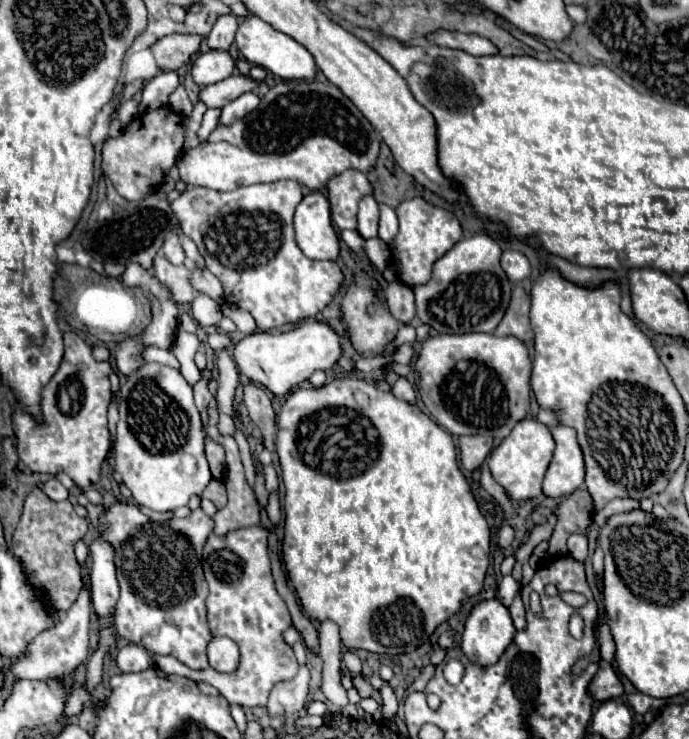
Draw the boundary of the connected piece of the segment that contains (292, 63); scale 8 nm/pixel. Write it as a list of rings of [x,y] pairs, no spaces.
[[[257,16],[247,18],[239,26],[235,42],[239,46],[239,52],[245,56],[245,60],[249,64],[261,66],[267,72],[271,72],[273,76],[281,78],[281,80],[313,80],[317,76],[317,72],[319,72],[319,68],[317,68],[311,52],[303,44],[299,44],[291,36],[287,36],[287,34],[271,28],[267,22],[263,22]]]

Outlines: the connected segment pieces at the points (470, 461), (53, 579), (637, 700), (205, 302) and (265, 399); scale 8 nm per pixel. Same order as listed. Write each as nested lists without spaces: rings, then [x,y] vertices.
[[[461,436],[461,464],[465,470],[477,470],[493,448],[493,438],[489,436]]]
[[[33,488],[27,496],[23,516],[13,534],[11,550],[21,560],[29,582],[45,594],[49,606],[57,612],[69,610],[81,590],[81,566],[75,560],[73,544],[81,540],[87,530],[87,520],[75,514],[69,500],[53,502],[41,488]]]
[[[641,692],[629,694],[627,700],[629,700],[629,706],[631,706],[635,712],[639,712],[639,714],[645,714],[645,712],[649,712],[649,710],[659,710],[659,708],[663,706],[663,700],[653,698],[653,696],[645,696],[645,694],[641,694]]]
[[[199,294],[191,302],[191,316],[199,326],[215,326],[223,318],[221,306],[213,298],[209,298],[205,294]]]
[[[249,382],[243,388],[243,404],[245,404],[253,424],[261,430],[267,446],[271,448],[271,442],[275,440],[277,424],[275,424],[275,412],[273,412],[269,396],[265,394],[265,390],[261,386]]]

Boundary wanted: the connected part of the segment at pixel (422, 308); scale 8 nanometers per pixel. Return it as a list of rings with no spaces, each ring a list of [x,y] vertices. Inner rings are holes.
[[[489,234],[459,240],[433,264],[433,274],[427,284],[411,286],[419,320],[439,334],[493,332],[511,298],[511,282],[499,266],[499,256],[501,248]]]

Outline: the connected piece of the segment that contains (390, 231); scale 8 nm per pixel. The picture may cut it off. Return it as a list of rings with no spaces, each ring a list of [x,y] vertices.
[[[381,204],[381,220],[379,220],[379,238],[391,246],[393,250],[393,238],[397,234],[397,216],[395,216],[395,210]]]

